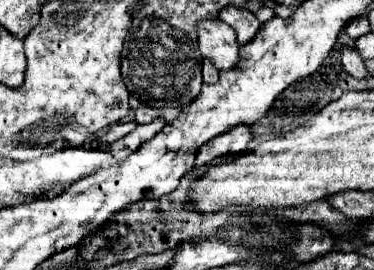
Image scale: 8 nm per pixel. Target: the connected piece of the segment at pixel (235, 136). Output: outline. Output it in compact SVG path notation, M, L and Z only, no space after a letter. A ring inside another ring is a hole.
M239 124L239 128L231 128L229 132L223 132L221 136L209 140L199 148L199 152L195 154L195 168L201 168L213 162L215 158L243 154L251 138L253 138L253 130L249 124Z

